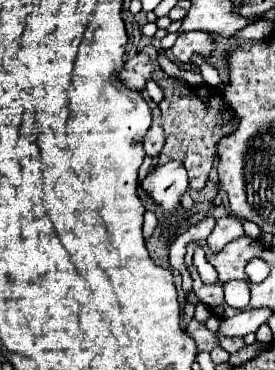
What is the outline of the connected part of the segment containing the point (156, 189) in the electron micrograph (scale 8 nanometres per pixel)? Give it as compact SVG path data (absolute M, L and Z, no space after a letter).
M167 162L149 170L141 188L151 200L155 200L163 210L173 212L179 206L179 198L189 188L187 172L179 162Z

